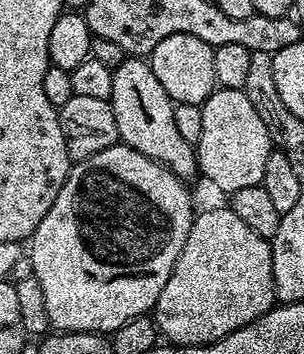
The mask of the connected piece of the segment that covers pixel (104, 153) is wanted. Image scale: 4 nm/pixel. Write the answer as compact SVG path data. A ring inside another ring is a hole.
M120 141L114 147L103 149L70 166L67 181L63 181L63 189L59 189L59 197L55 197L55 205L47 209L47 217L39 221L28 244L30 247L27 247L27 254L33 266L33 278L39 281L39 285L43 285L43 301L47 304L47 317L53 331L90 331L108 336L123 325L127 325L127 321L152 312L153 306L159 301L159 293L163 293L163 285L167 285L167 277L171 277L171 269L175 269L175 261L179 261L179 253L183 253L187 233L191 233L191 225L195 218L193 199L185 187L186 184L162 163L155 162L151 157L131 149Z

